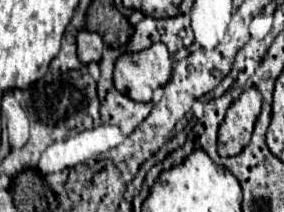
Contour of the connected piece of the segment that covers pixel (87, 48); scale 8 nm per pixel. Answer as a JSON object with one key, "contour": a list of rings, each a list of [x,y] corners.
{"contour":[[[79,31],[77,35],[77,55],[81,59],[81,63],[93,63],[93,61],[101,61],[101,55],[105,51],[105,43],[101,39],[99,33],[91,33],[91,31]]]}

